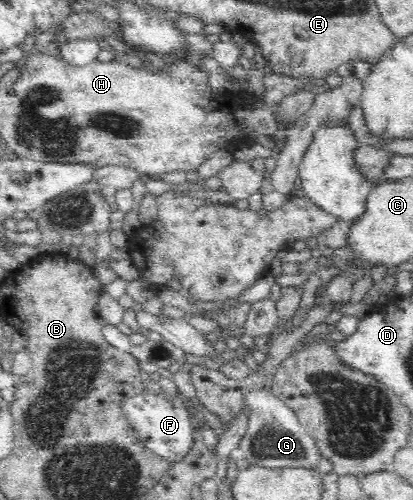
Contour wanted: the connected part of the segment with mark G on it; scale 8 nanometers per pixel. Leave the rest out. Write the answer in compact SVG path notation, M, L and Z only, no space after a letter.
M254 391L246 397L248 415L248 431L240 441L244 459L252 466L268 469L316 469L320 467L322 452L316 440L300 424L297 415L281 400L268 391Z

